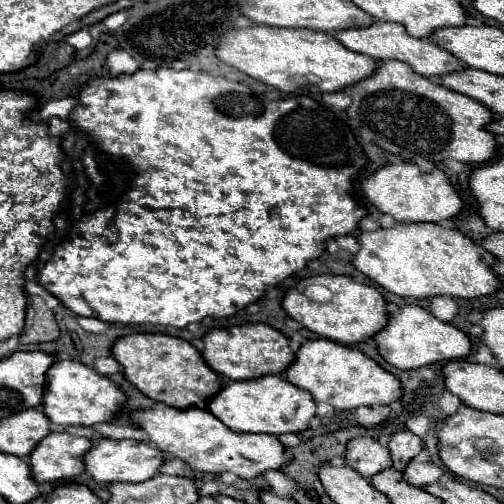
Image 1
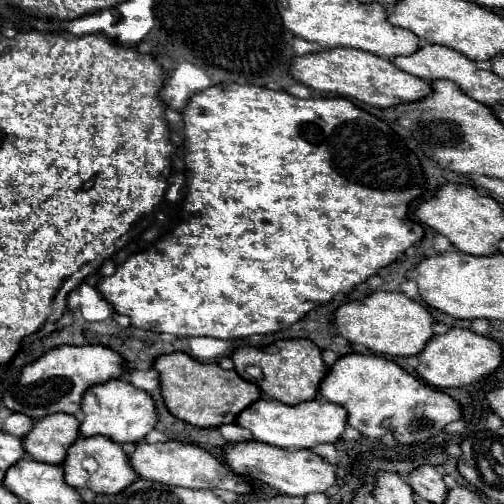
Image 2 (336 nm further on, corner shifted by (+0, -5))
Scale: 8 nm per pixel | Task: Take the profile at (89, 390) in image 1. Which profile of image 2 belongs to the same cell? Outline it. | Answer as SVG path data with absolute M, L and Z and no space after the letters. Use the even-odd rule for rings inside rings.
M111 378L103 384L93 384L91 388L87 388L83 394L81 412L83 412L83 420L79 424L81 436L101 434L117 444L143 440L145 434L149 430L153 430L157 424L155 404L153 404L151 396L119 378Z

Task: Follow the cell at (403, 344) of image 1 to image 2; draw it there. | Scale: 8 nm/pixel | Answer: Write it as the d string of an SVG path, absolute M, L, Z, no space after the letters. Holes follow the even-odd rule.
M449 328L445 334L435 334L427 340L425 348L419 352L417 374L429 386L435 388L457 388L463 384L473 384L493 372L501 362L501 348L495 340L479 336L471 330Z

